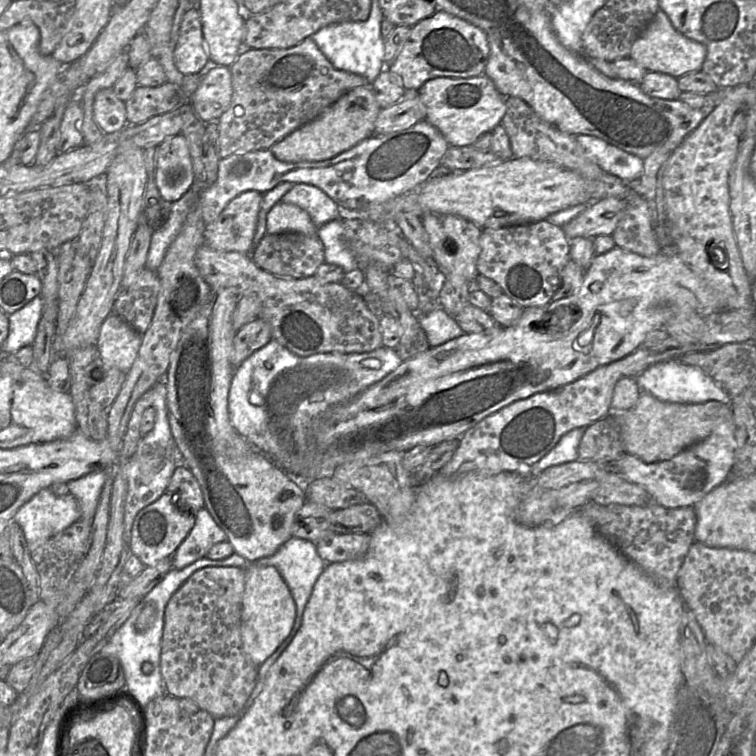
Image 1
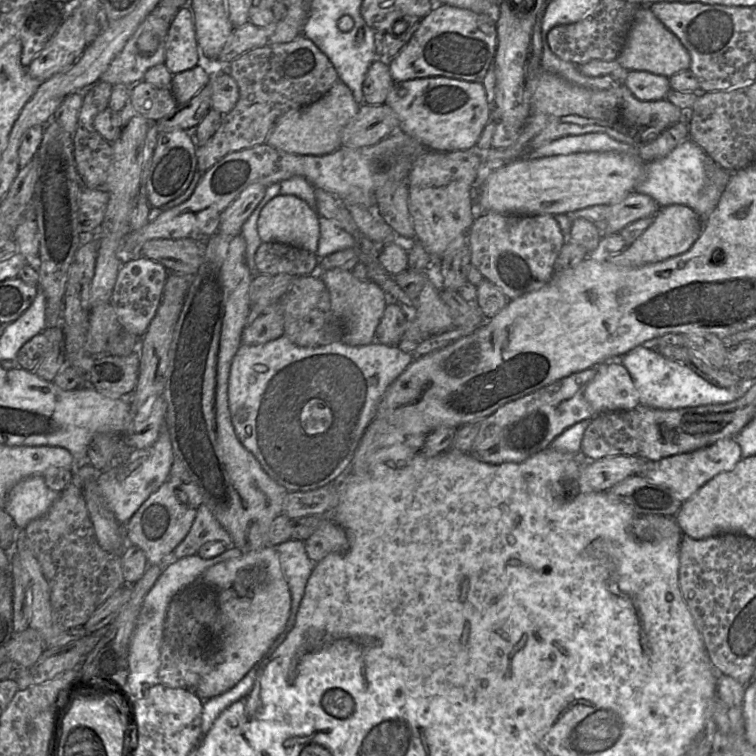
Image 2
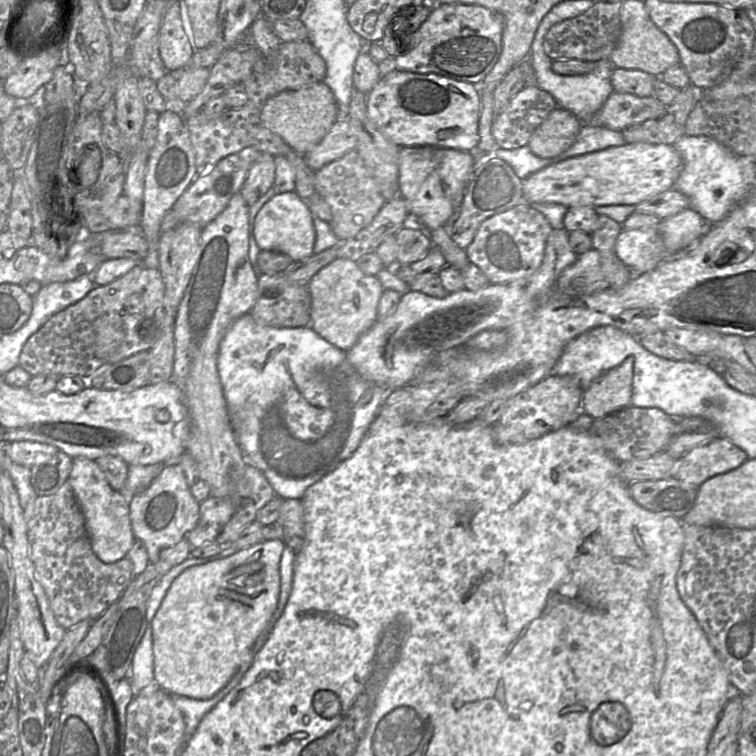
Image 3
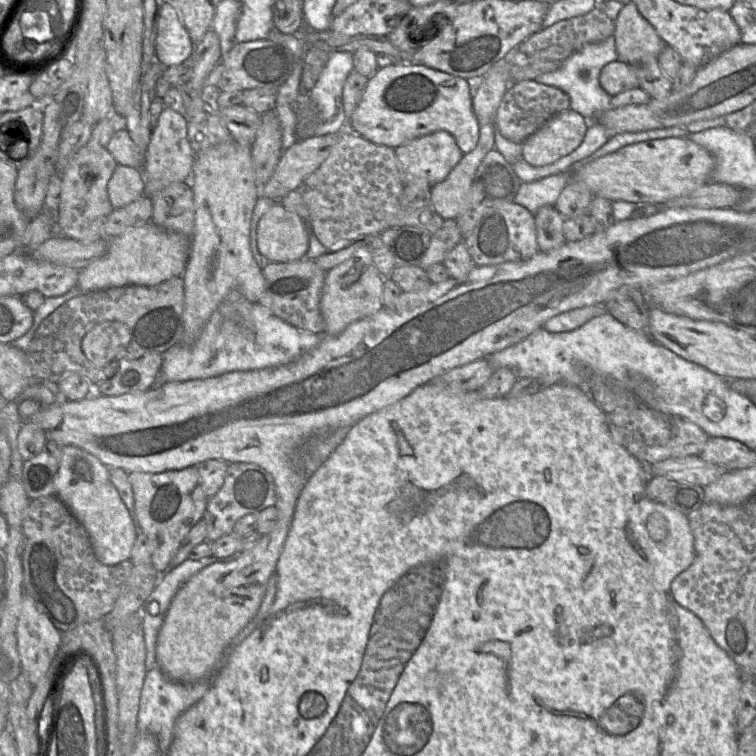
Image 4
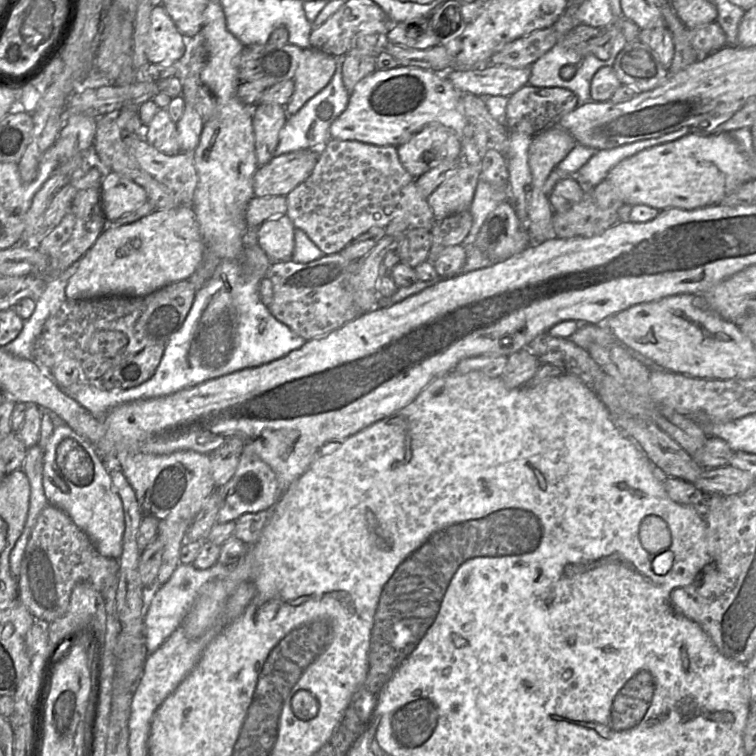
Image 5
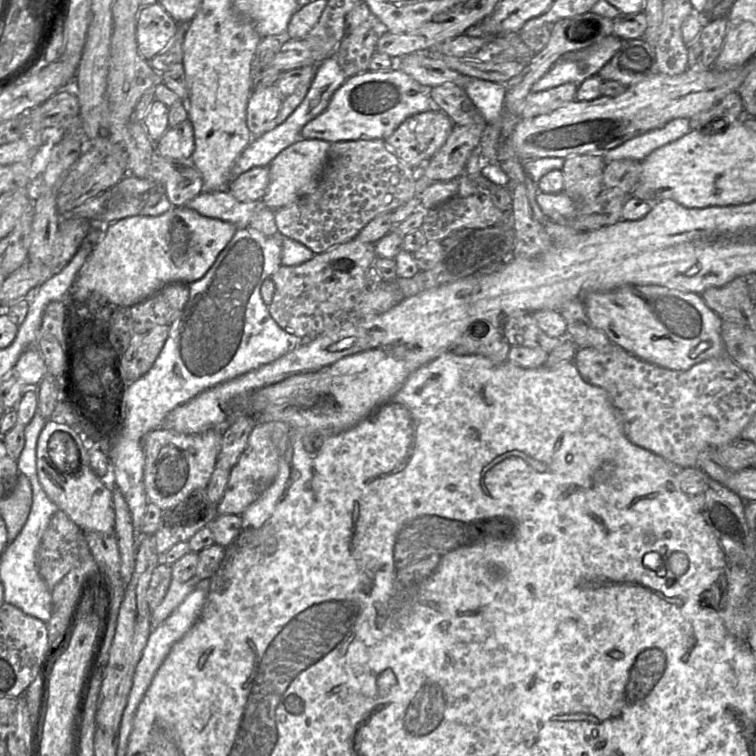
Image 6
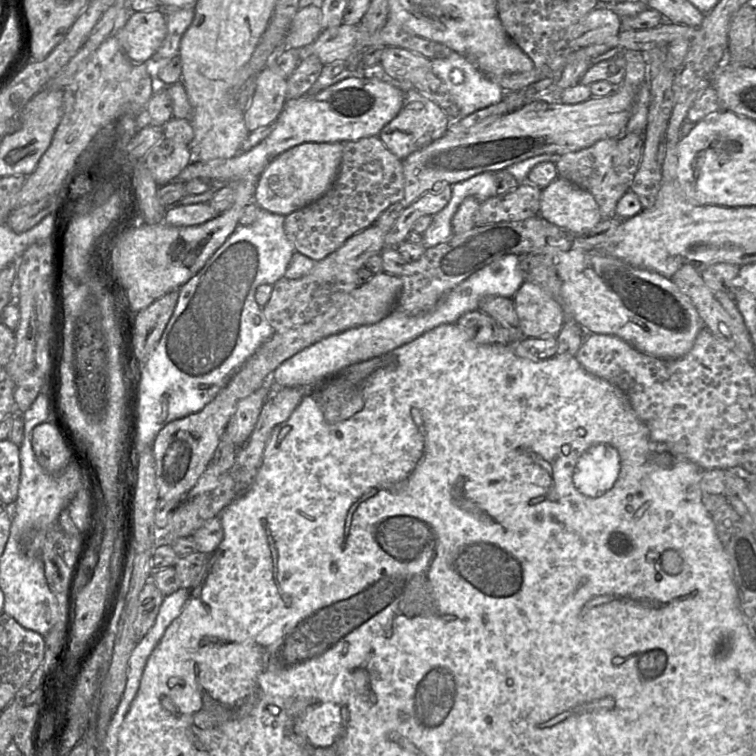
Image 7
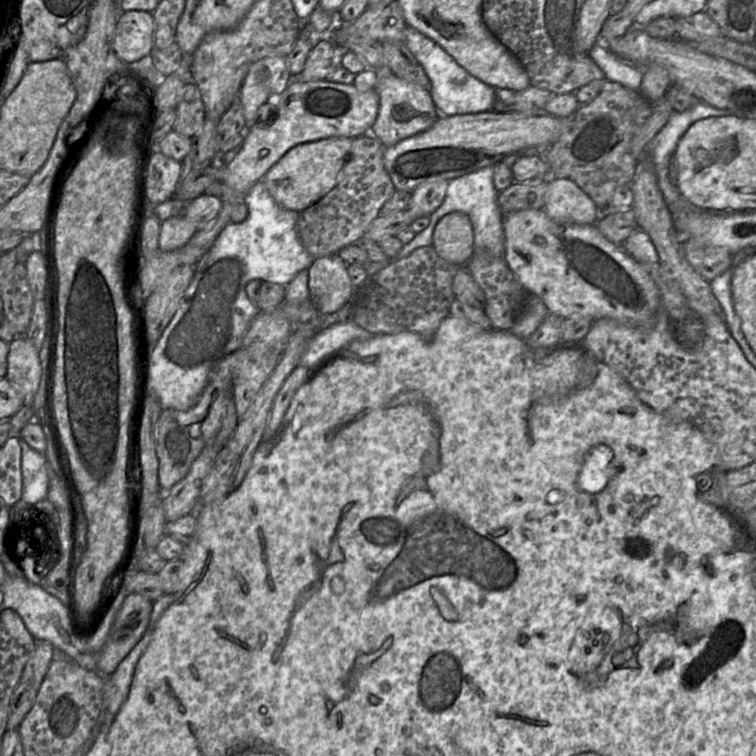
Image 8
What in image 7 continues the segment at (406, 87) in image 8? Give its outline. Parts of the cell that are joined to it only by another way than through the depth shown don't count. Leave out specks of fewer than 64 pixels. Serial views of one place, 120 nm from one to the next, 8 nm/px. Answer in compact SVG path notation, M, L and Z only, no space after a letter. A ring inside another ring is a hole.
M410 89L405 91L404 103L400 112L382 128L378 137L387 149L402 161L411 153L441 138L451 123L450 118L436 103L417 90Z

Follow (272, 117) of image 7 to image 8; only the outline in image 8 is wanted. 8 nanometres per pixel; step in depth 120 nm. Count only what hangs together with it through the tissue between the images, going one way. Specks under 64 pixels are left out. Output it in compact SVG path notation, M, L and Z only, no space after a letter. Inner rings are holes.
M283 56L265 57L250 66L238 95L244 108L246 129L259 122L258 109L262 104L272 102L270 106L275 106L275 98L294 77Z

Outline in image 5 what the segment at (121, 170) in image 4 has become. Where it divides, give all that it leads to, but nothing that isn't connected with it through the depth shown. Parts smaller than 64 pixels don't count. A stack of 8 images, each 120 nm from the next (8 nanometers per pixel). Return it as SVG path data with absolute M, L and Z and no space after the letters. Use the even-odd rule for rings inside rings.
M110 171L102 179L100 198L104 216L111 221L140 207L148 200L148 195L134 181Z

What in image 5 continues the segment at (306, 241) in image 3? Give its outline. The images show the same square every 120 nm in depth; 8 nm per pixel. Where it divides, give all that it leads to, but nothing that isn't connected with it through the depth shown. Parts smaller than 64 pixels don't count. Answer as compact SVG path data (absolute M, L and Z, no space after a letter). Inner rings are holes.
M286 215L264 221L257 228L257 243L272 261L291 261L295 227Z

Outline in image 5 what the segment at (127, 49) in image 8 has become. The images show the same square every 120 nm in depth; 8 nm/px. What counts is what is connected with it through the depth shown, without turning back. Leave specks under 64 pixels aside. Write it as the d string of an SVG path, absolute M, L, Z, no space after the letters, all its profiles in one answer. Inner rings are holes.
M162 4L155 5L150 15L146 56L149 63L173 64L185 53L184 35Z

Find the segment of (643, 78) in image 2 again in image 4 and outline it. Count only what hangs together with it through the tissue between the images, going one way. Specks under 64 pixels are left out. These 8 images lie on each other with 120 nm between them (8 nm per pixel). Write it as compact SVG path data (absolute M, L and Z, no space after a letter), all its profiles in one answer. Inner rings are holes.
M619 60L605 65L599 75L599 84L610 96L639 87L639 81L629 64Z

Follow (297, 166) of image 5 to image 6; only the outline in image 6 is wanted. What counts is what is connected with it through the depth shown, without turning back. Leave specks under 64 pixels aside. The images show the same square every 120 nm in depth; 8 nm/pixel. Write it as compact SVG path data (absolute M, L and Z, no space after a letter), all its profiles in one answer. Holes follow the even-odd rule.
M268 166L255 167L233 178L228 186L228 192L240 202L261 201L268 185Z

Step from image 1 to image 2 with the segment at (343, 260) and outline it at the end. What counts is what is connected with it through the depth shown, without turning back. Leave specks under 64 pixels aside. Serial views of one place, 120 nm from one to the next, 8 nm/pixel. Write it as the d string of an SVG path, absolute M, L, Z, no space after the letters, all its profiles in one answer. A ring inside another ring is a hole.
M319 216L319 241L316 255L322 259L337 251L356 247L355 239L334 221Z

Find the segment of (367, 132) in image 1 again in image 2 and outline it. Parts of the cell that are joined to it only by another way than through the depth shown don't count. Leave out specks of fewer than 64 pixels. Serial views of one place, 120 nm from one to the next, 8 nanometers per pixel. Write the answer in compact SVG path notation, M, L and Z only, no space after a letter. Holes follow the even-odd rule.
M338 81L314 103L290 110L274 123L267 143L279 150L298 155L325 155L341 147L342 135L347 125L355 118L360 108L350 88Z

